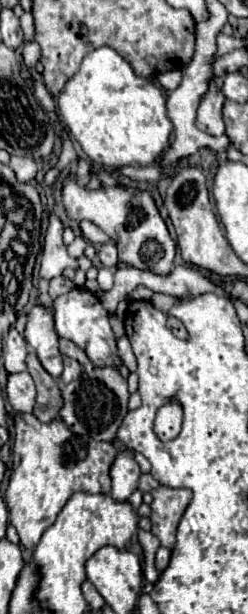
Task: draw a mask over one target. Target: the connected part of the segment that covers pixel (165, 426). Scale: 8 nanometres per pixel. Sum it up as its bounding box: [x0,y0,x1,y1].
[154,399,182,441]

